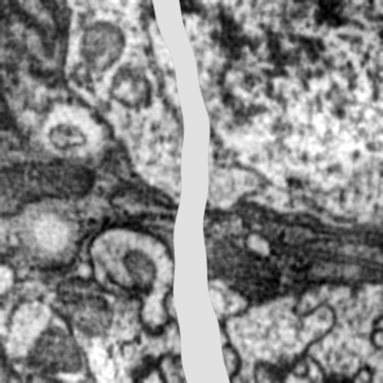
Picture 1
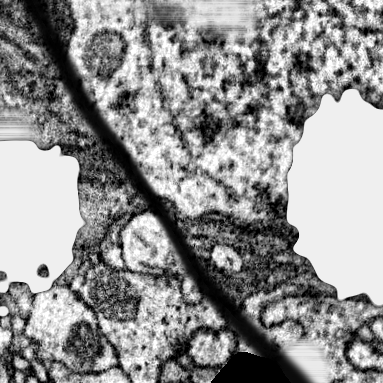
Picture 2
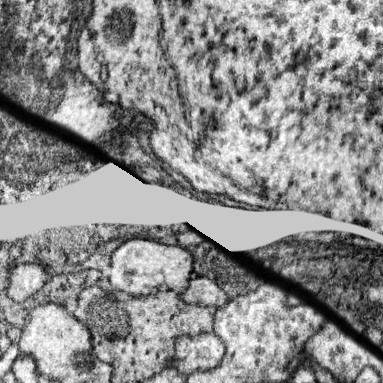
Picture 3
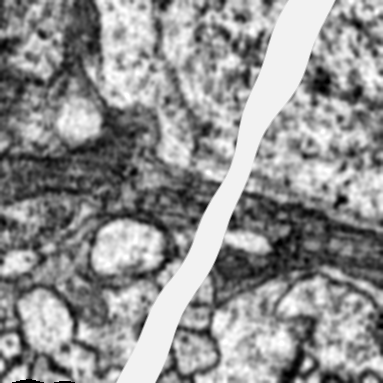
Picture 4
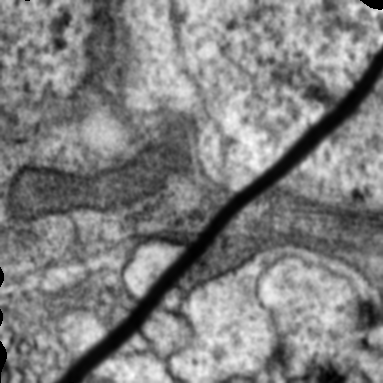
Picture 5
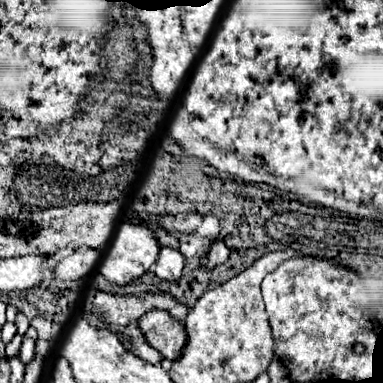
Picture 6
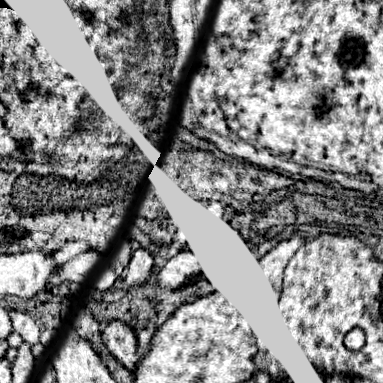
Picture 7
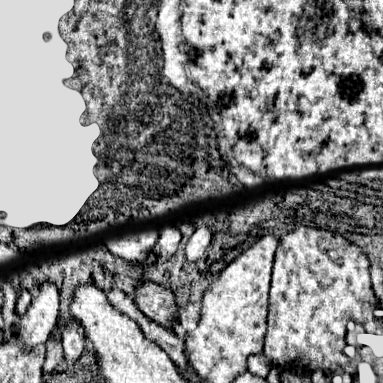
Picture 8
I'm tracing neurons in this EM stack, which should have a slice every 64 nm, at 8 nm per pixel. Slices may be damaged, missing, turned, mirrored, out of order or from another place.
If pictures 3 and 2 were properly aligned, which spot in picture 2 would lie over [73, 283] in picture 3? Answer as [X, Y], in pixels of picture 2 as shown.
[86, 261]

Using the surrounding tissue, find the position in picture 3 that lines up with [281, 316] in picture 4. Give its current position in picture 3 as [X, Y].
[285, 309]

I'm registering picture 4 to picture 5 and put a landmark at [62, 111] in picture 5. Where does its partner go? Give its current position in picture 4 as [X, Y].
[42, 99]

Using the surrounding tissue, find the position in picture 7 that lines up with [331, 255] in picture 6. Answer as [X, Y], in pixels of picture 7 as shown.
[351, 239]

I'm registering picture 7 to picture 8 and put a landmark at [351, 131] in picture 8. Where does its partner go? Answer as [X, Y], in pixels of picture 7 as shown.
[356, 103]

